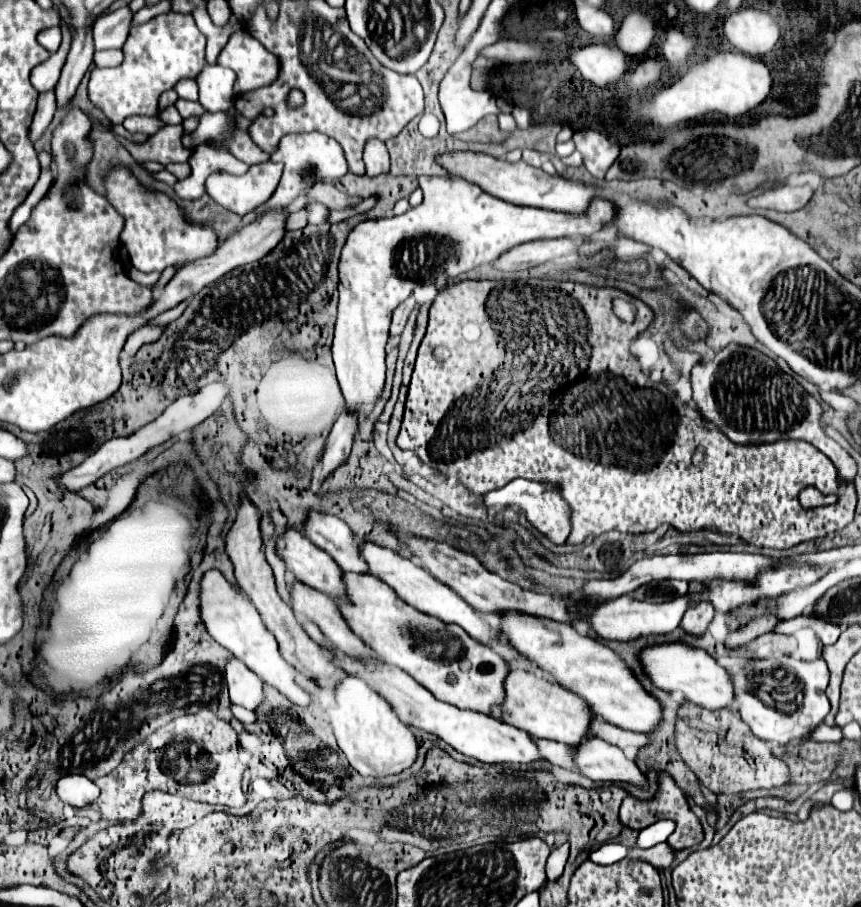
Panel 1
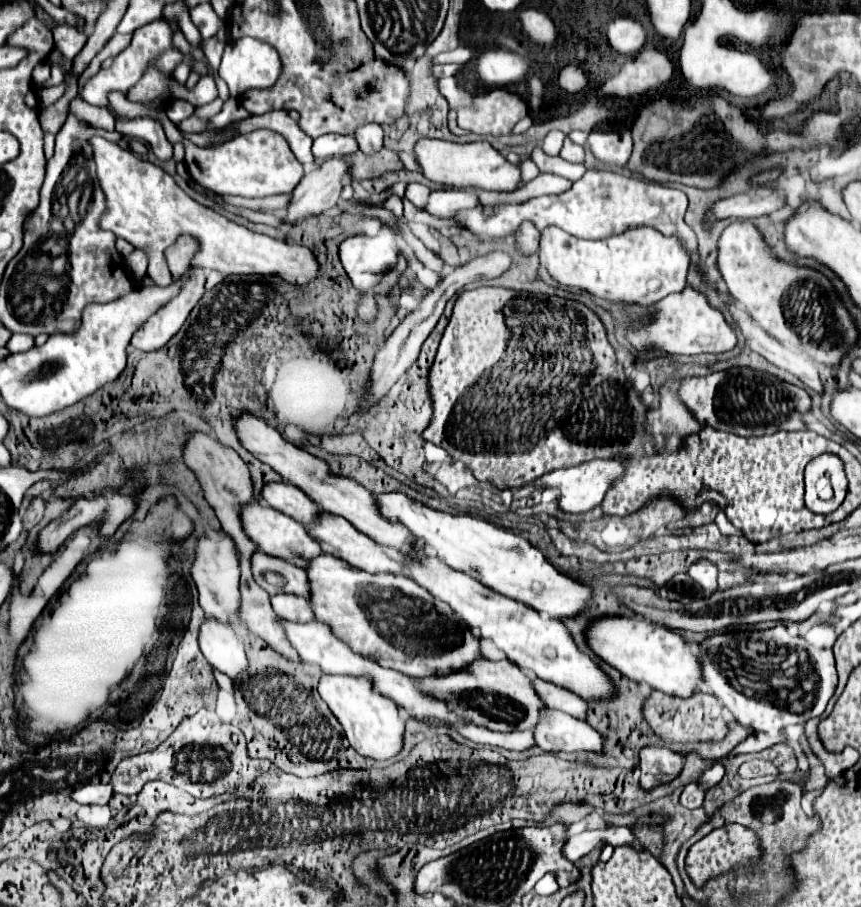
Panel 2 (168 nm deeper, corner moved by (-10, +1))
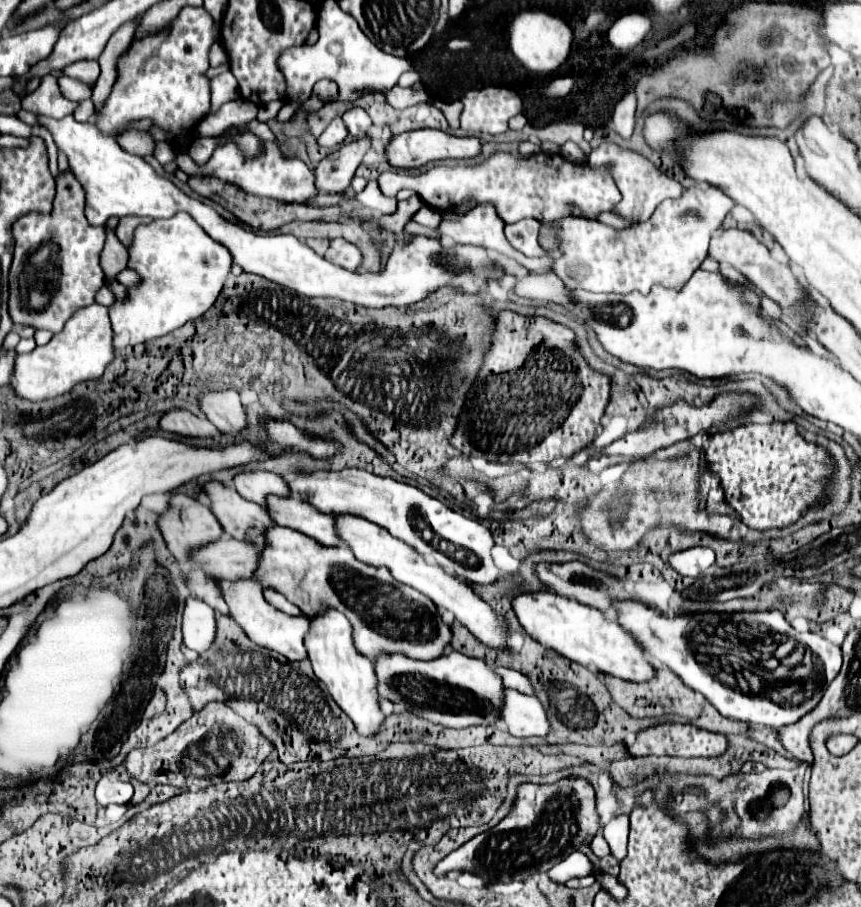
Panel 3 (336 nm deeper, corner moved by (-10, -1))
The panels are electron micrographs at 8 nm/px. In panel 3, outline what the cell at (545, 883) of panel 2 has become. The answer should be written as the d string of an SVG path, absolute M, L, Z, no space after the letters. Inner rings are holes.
M574 851L572 855L568 855L564 861L560 861L558 865L554 865L548 871L548 877L554 883L566 883L572 877L586 877L592 873L592 863L586 855L582 855L580 851Z

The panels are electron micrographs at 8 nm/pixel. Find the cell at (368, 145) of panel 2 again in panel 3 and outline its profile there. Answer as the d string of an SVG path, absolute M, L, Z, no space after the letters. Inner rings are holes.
M352 107L348 109L344 115L342 115L344 123L346 123L346 129L350 131L352 137L364 137L368 135L368 131L372 129L372 119L368 117L368 113L360 107Z

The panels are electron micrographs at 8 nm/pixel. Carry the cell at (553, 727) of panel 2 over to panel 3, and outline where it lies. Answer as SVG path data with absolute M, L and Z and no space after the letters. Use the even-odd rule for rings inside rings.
M506 689L506 703L502 709L502 721L514 737L546 737L550 733L550 719L544 705L536 697L522 695L514 689Z

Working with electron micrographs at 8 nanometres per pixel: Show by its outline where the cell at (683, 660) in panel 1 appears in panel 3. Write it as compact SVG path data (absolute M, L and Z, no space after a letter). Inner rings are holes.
M546 591L520 593L512 599L512 605L518 621L536 641L562 653L564 657L570 657L590 671L608 673L634 683L654 679L654 665L642 651L642 645L638 645L638 641L634 641L634 635L626 633L626 629L622 629L618 621L606 619L602 611Z

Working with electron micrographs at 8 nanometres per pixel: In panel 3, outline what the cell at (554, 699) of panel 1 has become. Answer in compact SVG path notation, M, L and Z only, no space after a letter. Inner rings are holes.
M458 651L434 661L416 661L404 655L382 655L376 659L380 697L406 707L432 723L452 729L474 725L494 725L504 705L502 677L484 659L466 657Z

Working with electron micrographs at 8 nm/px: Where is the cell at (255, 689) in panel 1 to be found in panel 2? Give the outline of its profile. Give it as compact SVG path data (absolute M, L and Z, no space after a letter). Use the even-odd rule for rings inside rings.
M204 617L200 623L200 651L218 671L226 673L234 681L248 677L248 661L244 645L234 635L232 627L222 625L214 617Z

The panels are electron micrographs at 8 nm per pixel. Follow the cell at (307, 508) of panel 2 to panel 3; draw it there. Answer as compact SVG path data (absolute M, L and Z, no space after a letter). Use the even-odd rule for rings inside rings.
M268 471L238 473L234 477L234 487L244 499L254 501L262 507L268 507L270 495L278 495L278 497L292 497L294 495L290 491L290 485L286 485L284 477L280 477L276 473L268 473Z

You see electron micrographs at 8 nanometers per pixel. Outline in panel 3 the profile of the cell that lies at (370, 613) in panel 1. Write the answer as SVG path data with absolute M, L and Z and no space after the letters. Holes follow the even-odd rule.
M272 527L268 535L268 547L262 551L262 565L258 567L258 583L262 583L262 587L274 587L282 595L286 595L286 599L298 605L300 611L306 613L306 617L314 617L314 613L322 613L322 609L338 609L340 613L344 613L354 629L354 645L362 655L378 659L382 653L402 653L406 657L430 661L444 655L444 651L450 647L452 629L442 621L434 601L430 601L416 589L394 581L386 567L366 565L358 561L354 553L350 553L350 549L346 549L344 545L322 547L312 537L286 527Z

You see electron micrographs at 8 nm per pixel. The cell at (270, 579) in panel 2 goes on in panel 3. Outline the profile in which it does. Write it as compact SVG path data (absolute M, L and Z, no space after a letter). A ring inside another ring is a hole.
M222 537L216 543L210 543L194 553L194 561L202 565L216 577L238 581L238 579L254 579L260 567L262 551L256 545L234 541L232 537Z

